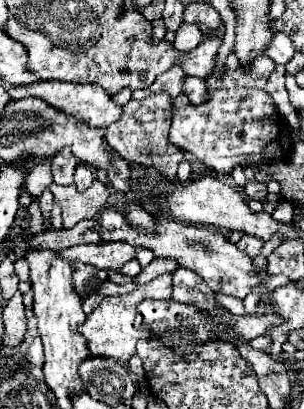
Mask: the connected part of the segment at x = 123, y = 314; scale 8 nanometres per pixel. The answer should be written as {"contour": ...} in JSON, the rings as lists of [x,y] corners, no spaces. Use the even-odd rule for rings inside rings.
{"contour":[[[162,274],[154,278],[150,284],[138,286],[134,292],[124,294],[124,296],[108,296],[100,302],[92,314],[88,314],[86,322],[82,324],[82,336],[86,338],[90,356],[100,356],[100,358],[114,358],[118,362],[128,362],[136,354],[136,342],[142,340],[142,330],[134,328],[134,316],[136,316],[136,306],[152,296],[172,296],[172,274]]]}

